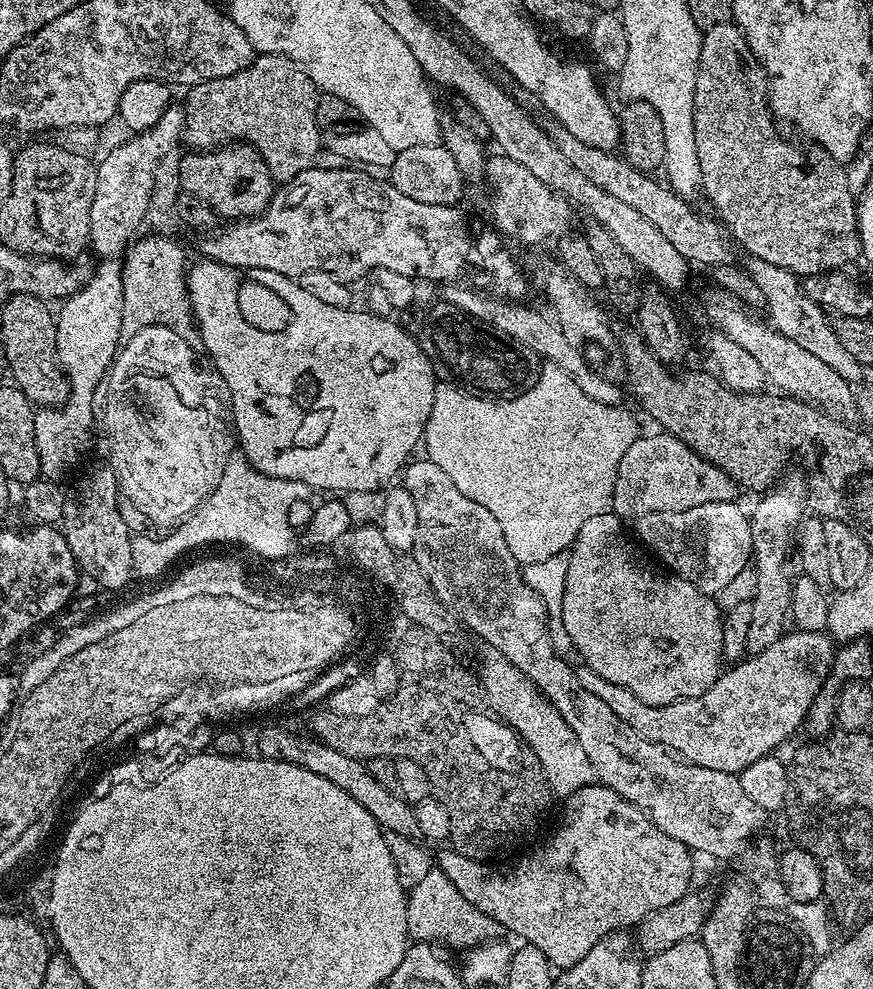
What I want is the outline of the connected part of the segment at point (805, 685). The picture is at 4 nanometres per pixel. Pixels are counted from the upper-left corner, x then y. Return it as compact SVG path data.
M789 631L780 636L778 642L774 642L774 646L725 667L714 682L714 686L710 686L710 690L706 690L701 696L679 700L673 704L642 702L628 688L602 678L593 668L587 666L581 667L578 675L582 686L590 690L590 694L598 694L598 698L602 698L602 702L606 702L606 706L610 706L614 714L618 714L627 724L634 726L634 730L638 730L638 734L642 734L646 739L671 750L690 764L697 764L710 770L722 770L729 774L739 774L756 759L775 753L777 751L775 748L783 740L790 739L799 728L802 728L810 706L816 701L824 679L833 666L832 647L834 641L831 635L824 632Z

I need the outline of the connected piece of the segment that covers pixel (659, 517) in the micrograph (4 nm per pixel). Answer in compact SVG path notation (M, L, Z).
M715 500L689 508L677 507L675 512L637 516L634 524L643 547L649 553L656 552L655 559L669 573L681 576L698 590L717 594L750 564L750 520L738 505L731 500Z

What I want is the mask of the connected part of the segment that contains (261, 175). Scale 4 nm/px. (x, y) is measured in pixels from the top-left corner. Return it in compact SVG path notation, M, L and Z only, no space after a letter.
M233 142L222 148L192 150L187 154L178 160L178 184L185 193L196 196L228 222L251 220L264 213L272 200L274 181L266 162L252 146Z

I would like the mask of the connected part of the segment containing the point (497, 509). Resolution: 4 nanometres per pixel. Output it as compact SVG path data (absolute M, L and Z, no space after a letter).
M545 363L543 367L539 369L534 386L527 388L515 400L489 398L473 394L468 390L461 390L454 384L437 383L436 393L434 394L434 406L430 410L430 418L424 427L424 434L426 437L426 448L428 444L427 455L434 458L436 464L442 466L442 470L446 470L446 474L450 474L450 482L454 482L454 486L458 486L458 490L462 490L462 494L466 494L466 498L474 498L474 502L478 502L478 506L486 506L486 510L490 510L490 514L494 514L494 518L498 518L498 522L502 526L502 534L510 546L510 554L514 554L517 558L524 558L524 556L548 556L545 560L534 561L533 564L527 565L525 563L522 571L525 584L530 585L541 596L551 598L552 595L552 597L555 597L557 592L563 591L566 586L568 551L576 541L578 530L582 530L586 520L594 518L594 514L602 514L611 509L618 464L622 462L622 454L626 454L628 447L635 442L638 429L636 429L635 418L626 409L615 408L617 405L612 402L599 404L599 402L589 398L580 389L578 382L570 374L566 374L566 370L549 363Z

